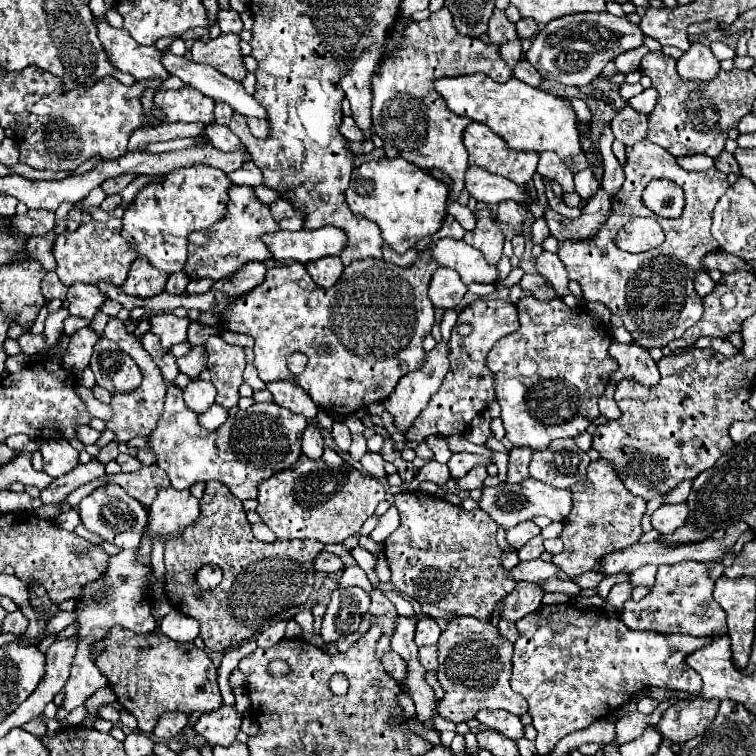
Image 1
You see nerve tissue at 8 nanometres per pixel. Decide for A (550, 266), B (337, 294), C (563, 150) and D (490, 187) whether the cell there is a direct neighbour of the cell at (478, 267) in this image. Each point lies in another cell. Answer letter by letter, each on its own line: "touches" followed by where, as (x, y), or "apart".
A: apart
B: touches (433, 257)
C: apart
D: apart

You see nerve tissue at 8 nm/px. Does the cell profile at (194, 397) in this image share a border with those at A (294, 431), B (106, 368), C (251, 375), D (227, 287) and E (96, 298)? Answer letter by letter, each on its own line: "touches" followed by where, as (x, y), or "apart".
A: touches (186, 404)
B: apart
C: apart
D: apart
E: apart

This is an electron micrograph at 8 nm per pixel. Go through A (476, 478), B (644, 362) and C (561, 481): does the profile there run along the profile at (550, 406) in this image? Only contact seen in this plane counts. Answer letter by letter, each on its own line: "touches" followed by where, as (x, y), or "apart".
A: apart
B: touches (614, 358)
C: touches (552, 441)

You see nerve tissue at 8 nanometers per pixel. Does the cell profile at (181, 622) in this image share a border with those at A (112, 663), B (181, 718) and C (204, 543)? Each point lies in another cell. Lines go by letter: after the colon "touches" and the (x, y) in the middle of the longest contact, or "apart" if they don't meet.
A: touches (175, 640)
B: apart
C: touches (189, 616)

